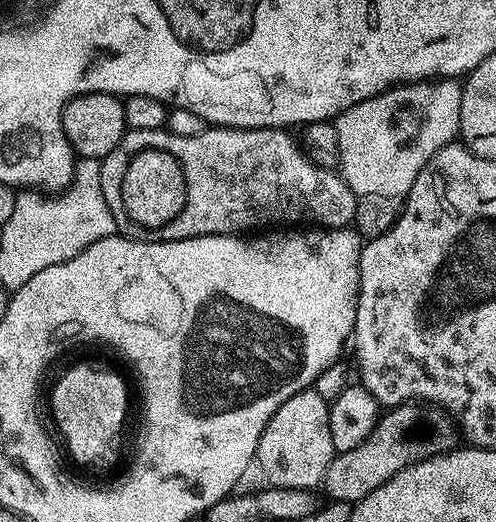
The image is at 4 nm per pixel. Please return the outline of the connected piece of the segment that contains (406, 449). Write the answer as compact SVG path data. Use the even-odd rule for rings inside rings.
M415 400L391 406L379 417L364 444L343 454L335 453L324 481L325 497L351 504L364 500L364 496L376 492L380 484L388 484L388 480L392 480L396 472L404 472L404 468L412 464L459 449L458 438L460 439L459 423L437 405Z

